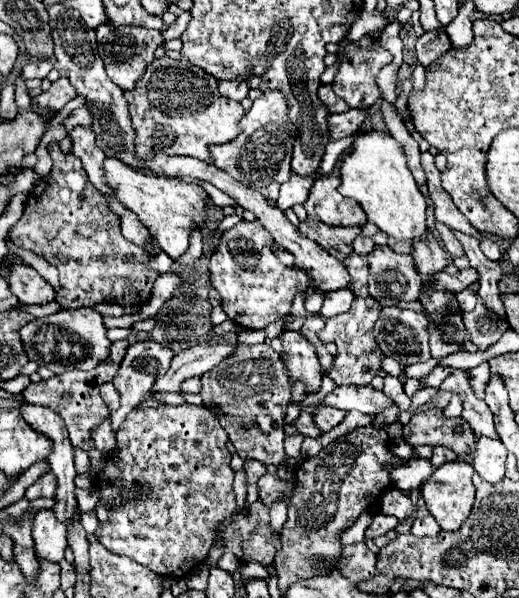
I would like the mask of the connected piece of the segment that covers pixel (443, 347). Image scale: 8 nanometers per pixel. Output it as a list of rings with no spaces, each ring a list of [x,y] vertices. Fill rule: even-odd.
[[[430,320],[429,325],[429,345],[433,358],[440,359],[453,353],[466,351],[457,344],[445,344],[441,339],[441,333],[435,324]]]

